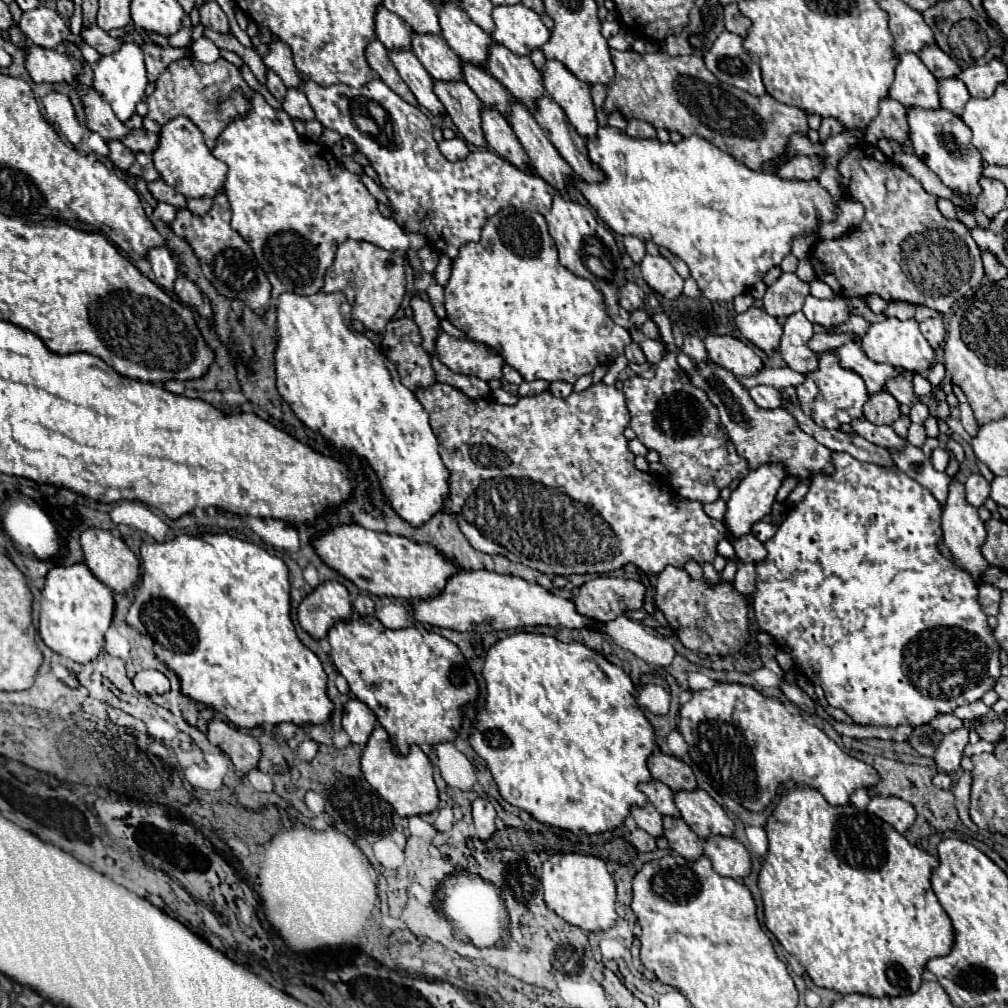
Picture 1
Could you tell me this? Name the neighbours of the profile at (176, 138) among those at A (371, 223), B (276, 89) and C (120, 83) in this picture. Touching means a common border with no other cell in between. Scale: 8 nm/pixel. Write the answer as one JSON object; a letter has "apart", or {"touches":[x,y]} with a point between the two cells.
{"A":{"touches":[220,161]},"B":"apart","C":"apart"}

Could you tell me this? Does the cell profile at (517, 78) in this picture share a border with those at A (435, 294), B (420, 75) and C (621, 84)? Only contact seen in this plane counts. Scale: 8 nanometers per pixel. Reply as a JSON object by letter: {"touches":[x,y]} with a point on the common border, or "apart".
{"A":"apart","B":"apart","C":"apart"}

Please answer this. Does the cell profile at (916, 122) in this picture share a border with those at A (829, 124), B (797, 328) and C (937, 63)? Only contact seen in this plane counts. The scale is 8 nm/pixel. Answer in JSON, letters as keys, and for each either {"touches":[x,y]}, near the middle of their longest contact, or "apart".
{"A":"apart","B":"apart","C":"apart"}

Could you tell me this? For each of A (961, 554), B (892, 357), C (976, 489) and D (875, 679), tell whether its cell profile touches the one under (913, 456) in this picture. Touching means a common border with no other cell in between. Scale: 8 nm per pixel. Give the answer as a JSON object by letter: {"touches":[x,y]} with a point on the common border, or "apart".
{"A":{"touches":[947,492]},"B":"apart","C":"apart","D":{"touches":[918,483]}}

